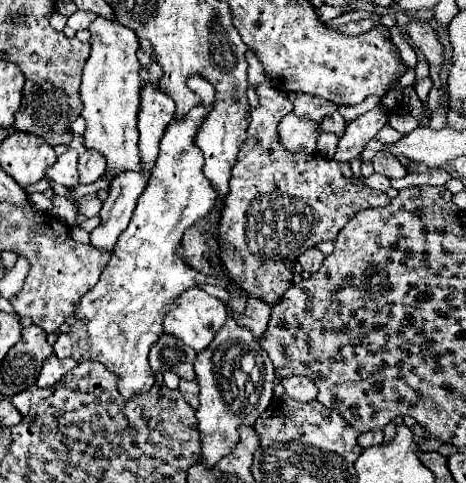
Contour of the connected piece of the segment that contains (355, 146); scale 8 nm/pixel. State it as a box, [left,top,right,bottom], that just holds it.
[335,108,387,160]

